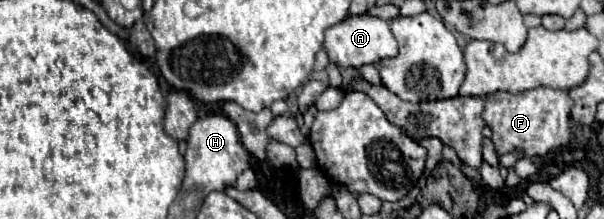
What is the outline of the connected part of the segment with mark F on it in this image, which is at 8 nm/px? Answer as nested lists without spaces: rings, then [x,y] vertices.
[[[536,87],[522,93],[492,93],[486,97],[484,121],[492,127],[494,147],[498,155],[504,155],[512,149],[524,149],[524,157],[532,159],[536,155],[544,157],[550,151],[566,145],[570,141],[570,109],[572,99],[562,89]]]

